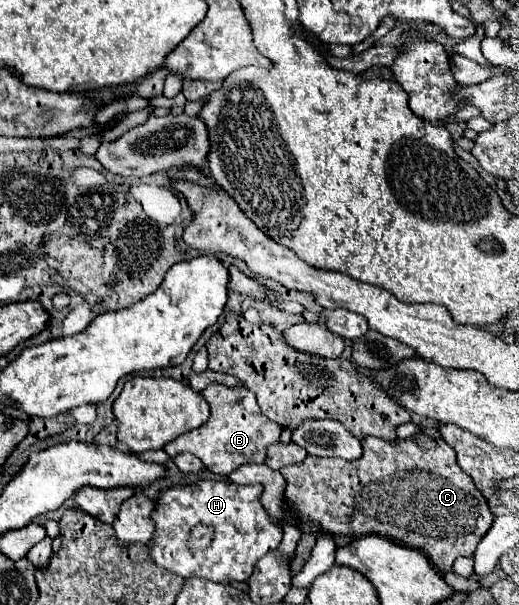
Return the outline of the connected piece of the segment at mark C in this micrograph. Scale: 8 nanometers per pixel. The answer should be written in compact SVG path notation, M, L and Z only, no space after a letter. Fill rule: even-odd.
M427 435L397 441L365 437L361 459L345 461L307 455L303 463L283 467L281 475L287 481L285 501L293 505L299 519L311 519L321 531L331 535L379 535L393 539L425 553L443 573L451 571L457 557L473 557L477 543L485 537L495 519L489 511L487 499L479 493L473 479L457 465L455 449L443 439L437 441Z

